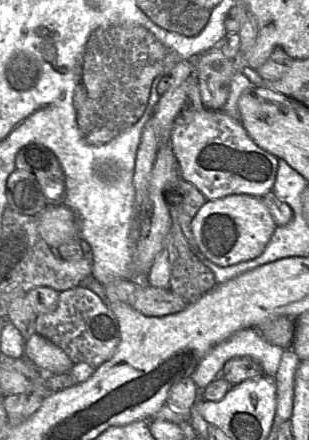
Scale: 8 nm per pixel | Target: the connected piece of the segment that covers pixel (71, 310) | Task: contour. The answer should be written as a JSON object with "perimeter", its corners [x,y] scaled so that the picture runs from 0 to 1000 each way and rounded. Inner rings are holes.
{"perimeter":[[[272,650],[191,664],[184,700],[165,711],[120,716],[113,752],[197,791],[236,825],[269,823],[301,834],[317,834],[350,818],[388,775],[388,745],[372,716],[314,668]]]}

